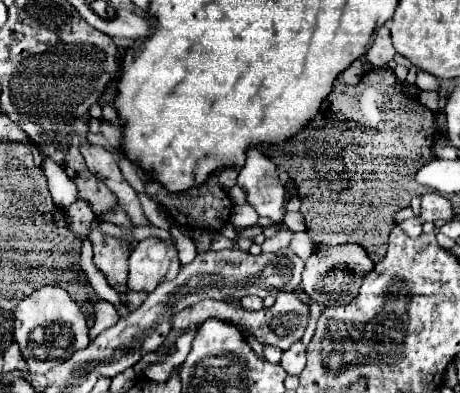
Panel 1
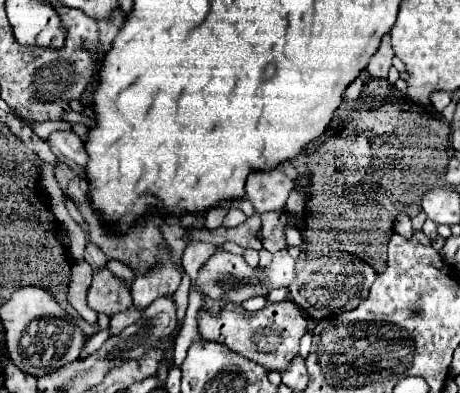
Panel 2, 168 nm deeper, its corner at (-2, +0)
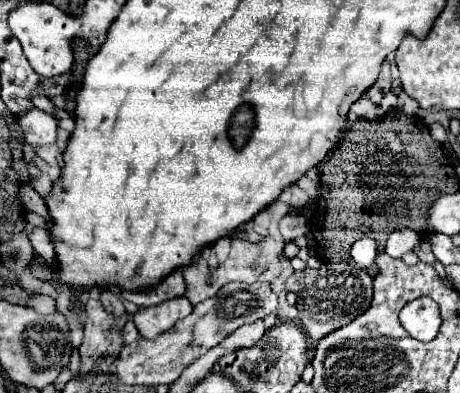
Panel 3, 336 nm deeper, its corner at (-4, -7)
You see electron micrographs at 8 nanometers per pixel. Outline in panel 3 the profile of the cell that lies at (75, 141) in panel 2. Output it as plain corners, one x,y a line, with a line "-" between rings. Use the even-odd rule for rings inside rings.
33,107
27,109
25,115
19,117
19,125
23,127
25,141
33,145
47,145
55,143
57,139
57,121
49,113

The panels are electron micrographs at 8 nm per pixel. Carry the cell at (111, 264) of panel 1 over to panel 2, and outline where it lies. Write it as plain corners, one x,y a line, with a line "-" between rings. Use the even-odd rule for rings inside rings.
109,268
95,270
87,300
95,312
103,312
107,316
127,310
133,304
129,286
125,284
125,280
117,278

